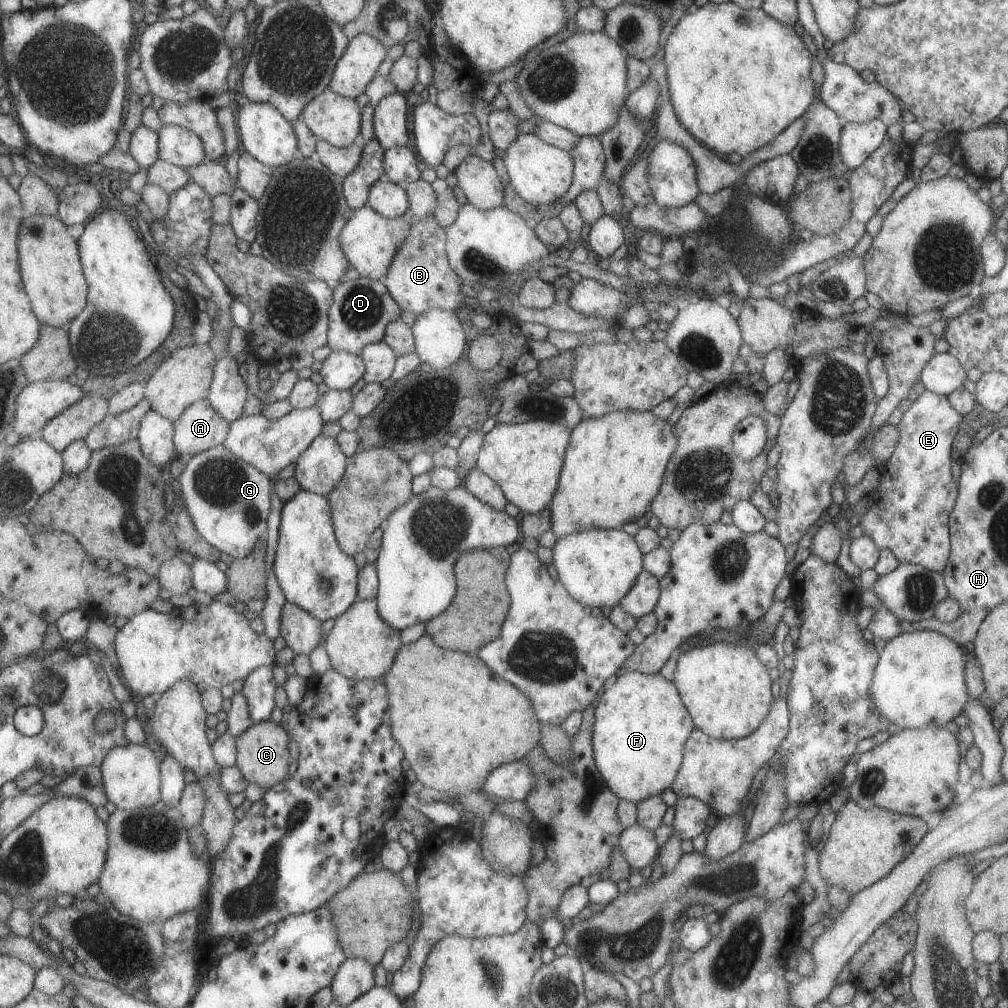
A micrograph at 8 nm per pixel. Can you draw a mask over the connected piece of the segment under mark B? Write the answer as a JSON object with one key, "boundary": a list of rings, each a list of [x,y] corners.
{"boundary":[[[425,216],[407,226],[407,234],[397,246],[385,276],[381,280],[387,293],[403,312],[414,315],[429,309],[455,310],[466,302],[465,295],[459,290],[462,281],[449,268],[445,254],[445,229],[441,228],[433,216]]]}

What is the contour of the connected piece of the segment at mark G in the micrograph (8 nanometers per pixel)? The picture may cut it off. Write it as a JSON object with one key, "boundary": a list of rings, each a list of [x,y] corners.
{"boundary":[[[219,445],[191,458],[181,476],[182,492],[197,531],[234,559],[249,556],[268,531],[274,481],[263,471]]]}

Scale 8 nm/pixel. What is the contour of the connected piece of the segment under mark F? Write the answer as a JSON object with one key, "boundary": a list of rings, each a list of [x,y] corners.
{"boundary":[[[626,672],[601,691],[594,703],[591,744],[593,759],[602,782],[619,798],[635,804],[661,795],[671,787],[682,762],[683,744],[694,726],[675,686],[658,673]]]}

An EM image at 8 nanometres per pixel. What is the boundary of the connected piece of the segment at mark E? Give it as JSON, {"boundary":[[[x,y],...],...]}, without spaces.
{"boundary":[[[926,389],[908,408],[901,412],[897,430],[897,442],[893,454],[882,467],[878,486],[869,494],[865,494],[868,506],[863,514],[859,514],[858,525],[863,535],[869,536],[877,550],[887,549],[898,563],[923,566],[931,572],[942,573],[950,552],[948,532],[949,514],[954,508],[958,494],[957,484],[951,480],[951,443],[962,416],[949,405],[945,396],[928,392]]]}

